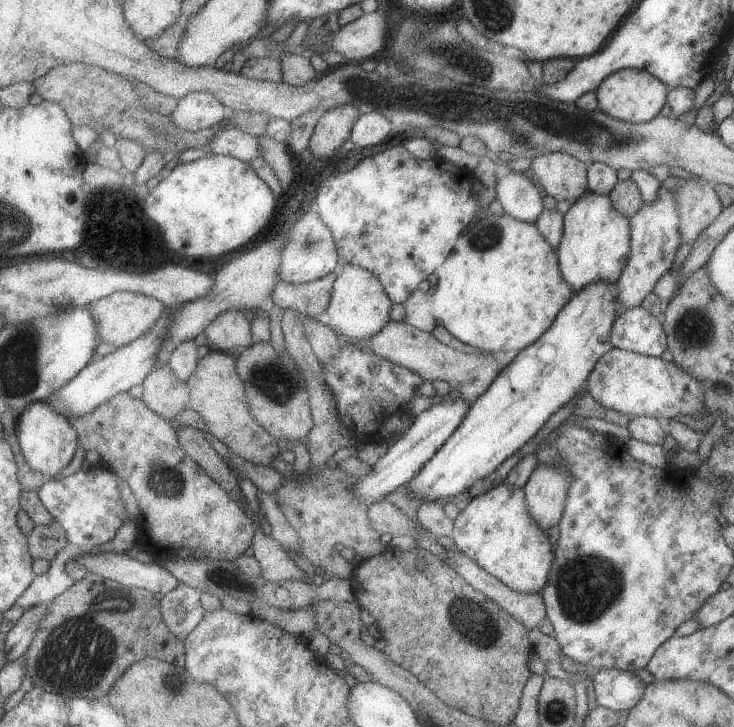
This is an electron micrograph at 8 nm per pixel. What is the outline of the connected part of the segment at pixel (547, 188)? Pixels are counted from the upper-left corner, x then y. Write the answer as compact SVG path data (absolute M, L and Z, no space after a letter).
M551 152L534 157L528 172L544 195L555 201L578 201L588 191L585 164L569 154Z

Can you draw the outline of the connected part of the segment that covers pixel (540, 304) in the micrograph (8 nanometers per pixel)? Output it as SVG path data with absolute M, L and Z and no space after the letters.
M504 213L502 216L495 216L489 214L483 217L477 222L471 222L470 226L467 226L467 230L459 237L456 250L452 253L452 256L436 271L438 274L438 283L436 284L436 291L433 298L433 316L440 322L440 324L455 338L469 345L481 352L496 353L501 350L519 350L520 352L530 346L533 342L546 333L548 329L553 325L555 318L566 307L567 302L573 296L573 288L570 284L562 278L562 274L558 268L558 256L557 252L549 243L543 239L541 232L538 228L529 222L521 222L513 216Z

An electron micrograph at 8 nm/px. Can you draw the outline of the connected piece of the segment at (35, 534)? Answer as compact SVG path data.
M59 522L49 526L36 526L29 537L31 556L52 562L53 558L69 544L65 530Z

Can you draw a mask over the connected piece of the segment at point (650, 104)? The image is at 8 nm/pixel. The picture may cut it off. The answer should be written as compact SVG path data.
M622 69L609 74L595 91L598 109L621 122L643 124L659 114L669 91L645 70Z

